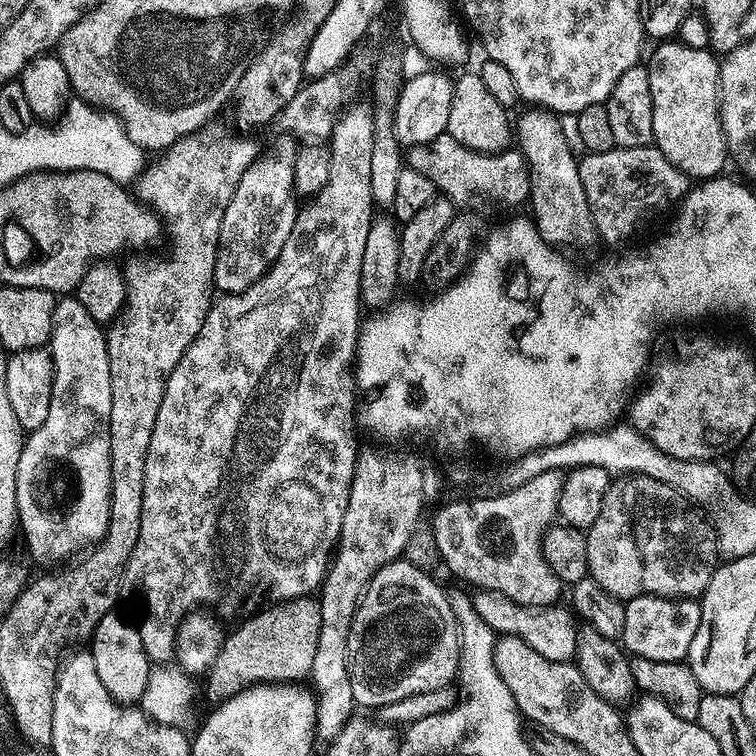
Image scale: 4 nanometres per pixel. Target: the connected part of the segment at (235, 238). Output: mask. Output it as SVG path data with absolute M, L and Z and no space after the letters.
M290 134L278 137L257 155L239 179L219 224L219 248L215 251L213 287L224 294L250 287L268 271L293 230L300 206L294 184L297 139Z

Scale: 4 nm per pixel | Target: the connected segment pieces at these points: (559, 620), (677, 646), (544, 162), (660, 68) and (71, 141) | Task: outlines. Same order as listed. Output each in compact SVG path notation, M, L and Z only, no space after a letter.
M483 590L472 596L472 605L474 610L478 610L478 618L482 618L482 622L486 622L486 626L490 626L493 632L522 638L522 642L526 642L526 646L534 646L534 650L538 650L542 658L550 658L554 662L569 662L576 655L578 620L567 607L522 606L502 594Z
M639 596L625 603L626 622L622 644L632 656L654 658L654 662L684 662L688 659L690 642L700 621L700 606L692 598L670 596Z
M541 106L528 109L529 112L515 117L514 140L528 165L528 200L532 204L532 223L544 241L553 246L595 241L598 233L586 202L586 190L582 190L578 157L570 150L566 134L562 134L560 116Z
M660 42L655 47L652 57L646 60L650 98L654 102L652 139L655 147L689 178L701 181L721 175L729 154L720 125L720 60L708 48L695 48L679 42Z
M79 98L69 99L62 115L50 126L50 134L52 140L44 140L44 156L52 156L52 170L94 170L125 186L131 185L143 171L145 149L130 142L120 119L110 112L101 112L85 104Z

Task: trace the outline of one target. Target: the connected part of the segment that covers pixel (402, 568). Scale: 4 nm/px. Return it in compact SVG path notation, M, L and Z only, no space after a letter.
M401 558L392 561L391 564L382 566L374 574L374 578L368 583L368 588L360 602L356 606L356 613L350 626L350 638L348 639L348 673L350 674L350 690L352 699L357 705L364 708L373 708L379 710L387 706L390 702L402 702L402 698L410 698L410 694L426 694L426 690L438 690L447 688L457 679L460 670L460 627L456 624L454 610L450 610L448 601L448 592L440 589L422 569L416 564L411 564L408 558Z

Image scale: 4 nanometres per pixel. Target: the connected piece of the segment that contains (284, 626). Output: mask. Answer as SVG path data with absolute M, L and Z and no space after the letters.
M306 595L293 600L272 602L269 605L269 608L254 613L249 620L242 621L232 633L229 631L225 635L224 644L206 673L208 692L213 696L213 701L228 700L240 692L241 688L248 688L257 682L300 682L311 673L314 650L318 650L318 630L322 624L319 599Z

